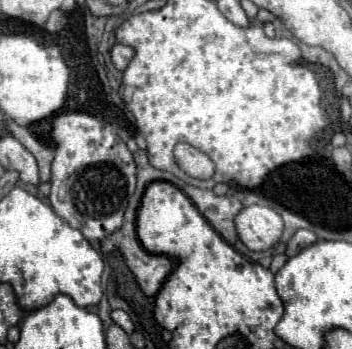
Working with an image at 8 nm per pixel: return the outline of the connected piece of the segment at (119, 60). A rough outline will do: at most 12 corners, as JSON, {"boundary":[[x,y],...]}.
{"boundary":[[123,43],[111,49],[113,65],[119,71],[129,65],[135,49]]}

